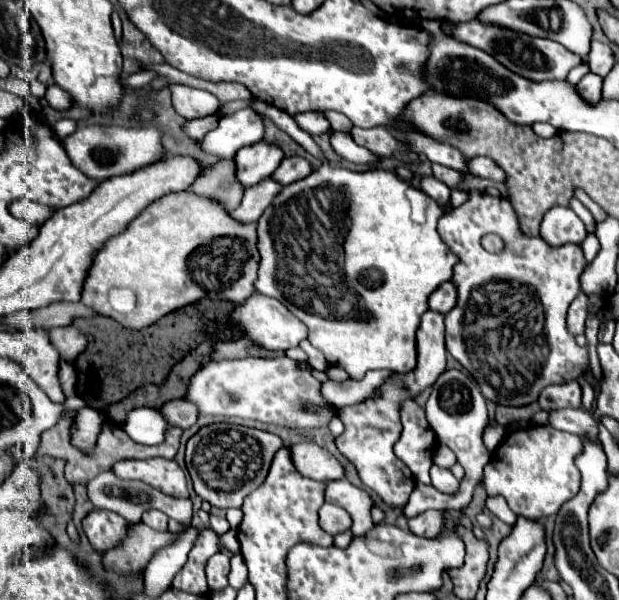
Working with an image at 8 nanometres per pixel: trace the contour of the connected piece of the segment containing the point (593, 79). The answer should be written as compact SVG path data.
M585 74L581 78L581 82L577 84L577 92L581 94L583 100L587 100L589 104L597 104L601 100L601 76L597 74Z

